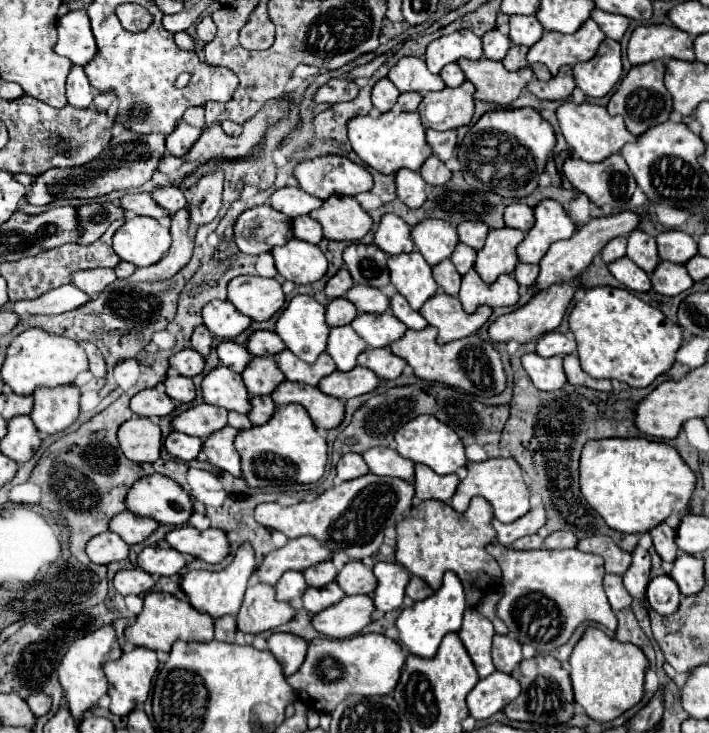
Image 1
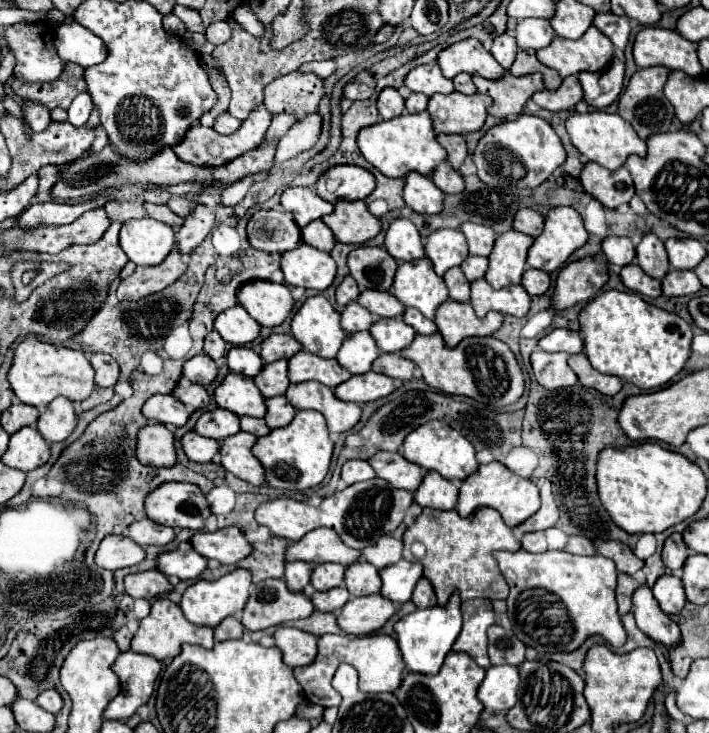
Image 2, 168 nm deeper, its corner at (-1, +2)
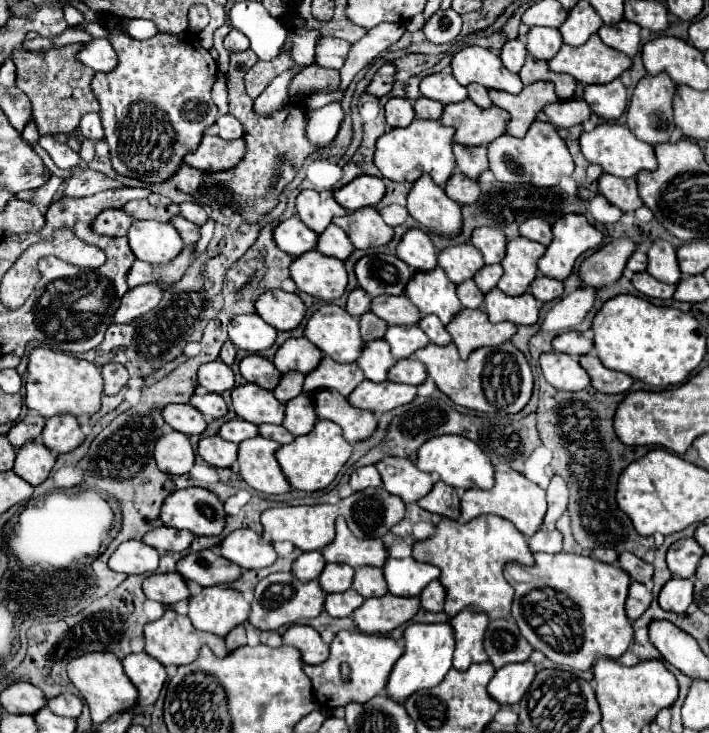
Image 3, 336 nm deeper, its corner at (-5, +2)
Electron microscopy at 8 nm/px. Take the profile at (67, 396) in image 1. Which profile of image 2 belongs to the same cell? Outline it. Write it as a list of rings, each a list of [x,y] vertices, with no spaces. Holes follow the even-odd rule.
[[[59,396],[55,398],[39,416],[37,430],[41,436],[49,442],[61,442],[65,440],[73,428],[77,426],[77,416],[73,410],[73,402]]]

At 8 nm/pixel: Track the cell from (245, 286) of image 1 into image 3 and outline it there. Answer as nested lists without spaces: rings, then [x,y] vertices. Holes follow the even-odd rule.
[[[269,290],[257,300],[257,314],[277,330],[293,330],[305,318],[305,304],[297,294],[283,290]]]

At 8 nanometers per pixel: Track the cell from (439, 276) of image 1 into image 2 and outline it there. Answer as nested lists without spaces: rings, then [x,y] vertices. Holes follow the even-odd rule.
[[[453,268],[447,270],[443,276],[447,288],[449,288],[449,298],[457,300],[457,302],[467,302],[469,300],[469,282],[465,278],[465,274],[461,272],[461,268]]]

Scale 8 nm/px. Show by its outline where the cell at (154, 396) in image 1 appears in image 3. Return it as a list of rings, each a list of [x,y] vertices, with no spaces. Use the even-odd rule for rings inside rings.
[[[171,404],[163,410],[165,422],[187,436],[191,434],[203,434],[207,428],[207,422],[203,420],[203,414],[199,414],[191,404]]]

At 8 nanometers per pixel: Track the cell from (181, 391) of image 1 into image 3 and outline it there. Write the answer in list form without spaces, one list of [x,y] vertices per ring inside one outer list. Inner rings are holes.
[[[203,392],[191,398],[191,406],[195,406],[207,418],[223,418],[227,414],[227,404],[219,394]]]

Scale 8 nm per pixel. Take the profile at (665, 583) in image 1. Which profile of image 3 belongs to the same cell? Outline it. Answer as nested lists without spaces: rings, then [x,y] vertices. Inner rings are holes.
[[[671,578],[659,594],[659,606],[669,612],[685,614],[687,608],[693,602],[693,582],[691,580],[681,580],[681,578]]]

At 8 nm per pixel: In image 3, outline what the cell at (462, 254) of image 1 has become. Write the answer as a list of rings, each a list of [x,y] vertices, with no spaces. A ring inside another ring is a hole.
[[[495,264],[495,266],[485,266],[483,270],[479,270],[479,274],[475,274],[473,280],[479,286],[479,290],[487,294],[489,290],[493,290],[497,286],[501,276],[503,276],[503,268],[501,268],[501,264]]]

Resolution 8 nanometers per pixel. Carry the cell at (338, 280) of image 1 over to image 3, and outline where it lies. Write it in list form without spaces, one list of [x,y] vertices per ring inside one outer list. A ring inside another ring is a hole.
[[[355,288],[355,290],[349,294],[349,298],[347,298],[347,312],[349,312],[351,316],[359,318],[359,316],[363,316],[363,314],[369,312],[369,310],[371,310],[371,296],[369,296],[365,290]]]

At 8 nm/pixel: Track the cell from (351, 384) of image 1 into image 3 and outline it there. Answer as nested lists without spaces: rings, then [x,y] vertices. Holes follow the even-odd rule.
[[[363,380],[347,398],[355,408],[361,410],[371,410],[371,412],[387,412],[397,406],[405,406],[413,402],[417,396],[415,386],[407,384],[395,384],[395,382],[367,382]]]

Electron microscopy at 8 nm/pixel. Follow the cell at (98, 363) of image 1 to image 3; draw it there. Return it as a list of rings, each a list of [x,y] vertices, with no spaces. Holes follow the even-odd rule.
[[[105,364],[105,366],[101,368],[101,372],[103,372],[105,394],[107,394],[107,396],[117,394],[117,392],[127,384],[129,374],[127,374],[125,366],[121,366],[121,364]]]

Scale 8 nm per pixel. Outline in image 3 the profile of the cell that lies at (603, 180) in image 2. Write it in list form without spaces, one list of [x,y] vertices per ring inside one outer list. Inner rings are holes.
[[[603,174],[599,178],[599,194],[603,194],[613,206],[621,208],[623,212],[635,212],[643,206],[643,200],[637,194],[637,182],[635,178],[623,180],[611,174]]]

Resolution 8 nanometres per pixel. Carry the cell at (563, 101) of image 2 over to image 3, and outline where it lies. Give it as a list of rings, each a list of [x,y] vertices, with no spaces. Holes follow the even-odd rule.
[[[571,98],[567,102],[559,100],[551,106],[545,106],[543,110],[549,118],[549,122],[555,126],[555,128],[573,128],[577,124],[583,124],[589,116],[591,116],[591,108],[587,106],[587,102],[583,98]]]

